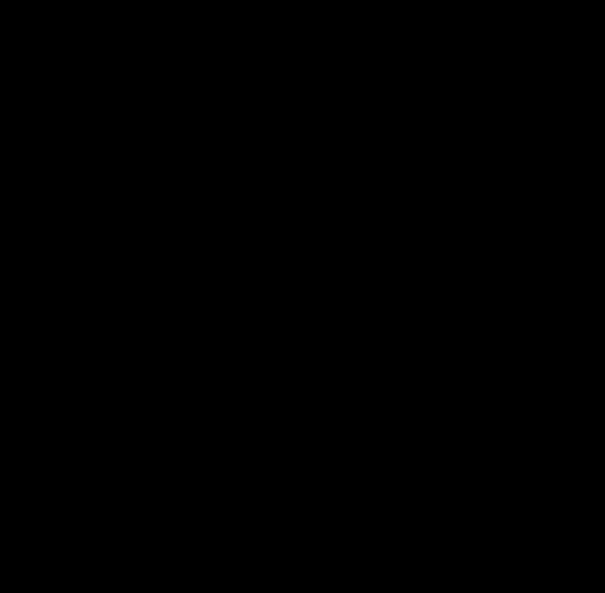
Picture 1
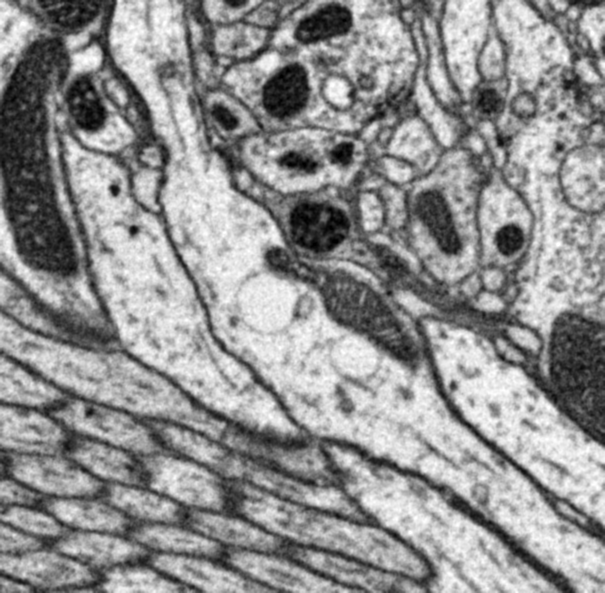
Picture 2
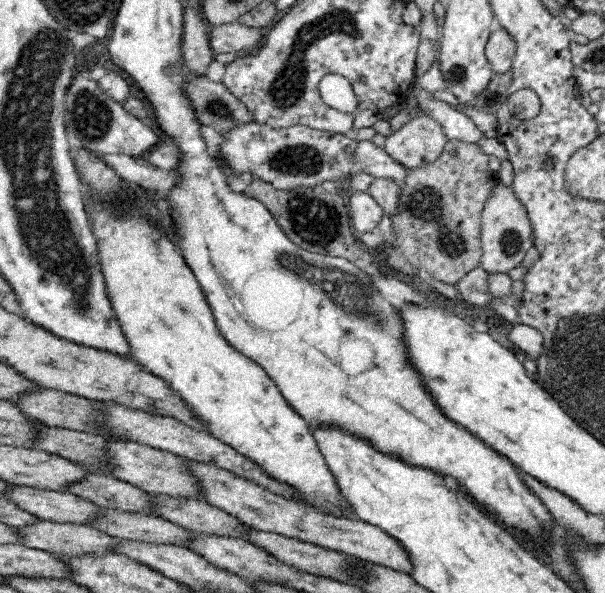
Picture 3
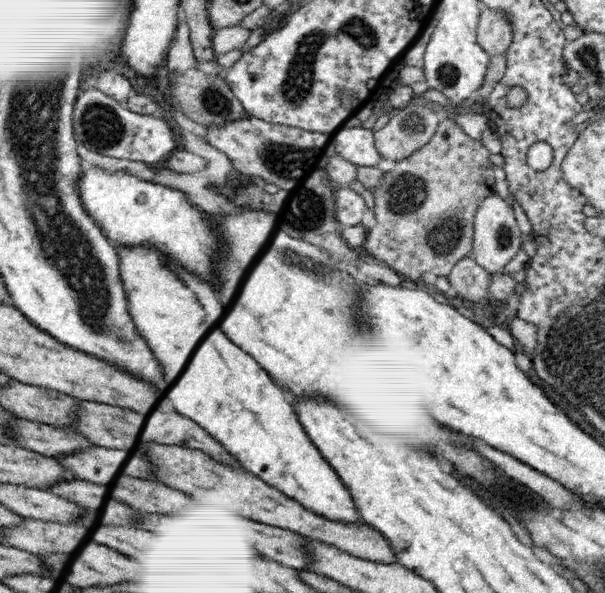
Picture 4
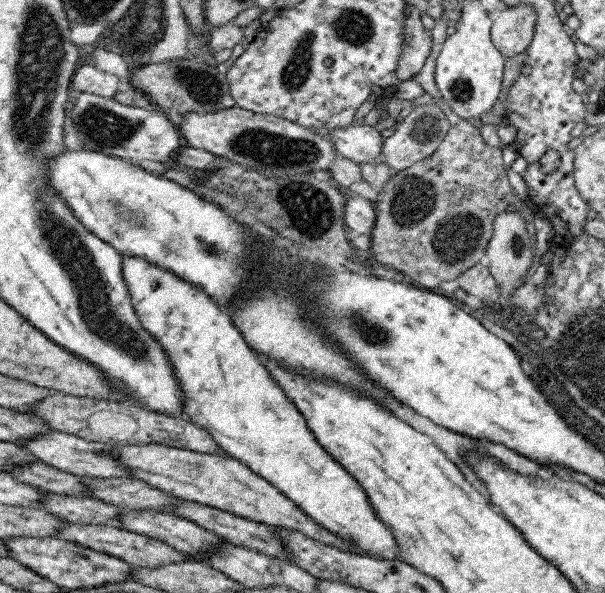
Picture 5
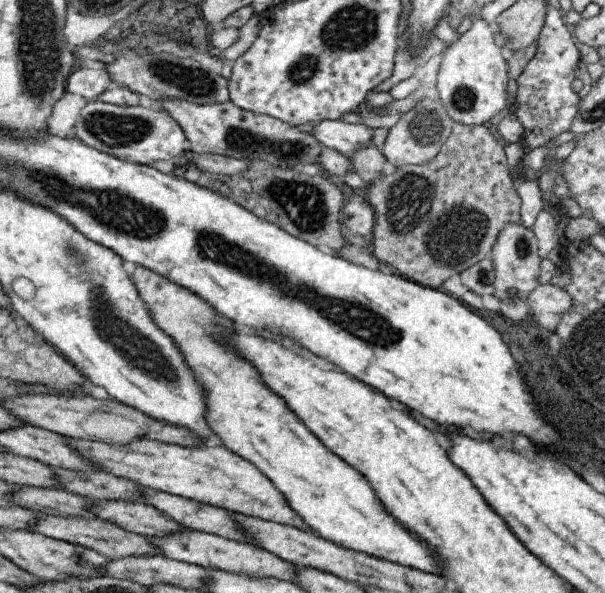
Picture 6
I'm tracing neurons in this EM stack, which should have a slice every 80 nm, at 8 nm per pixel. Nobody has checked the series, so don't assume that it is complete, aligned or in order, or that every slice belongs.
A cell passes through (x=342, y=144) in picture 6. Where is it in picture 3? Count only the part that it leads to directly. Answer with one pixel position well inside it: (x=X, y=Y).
(x=376, y=162)

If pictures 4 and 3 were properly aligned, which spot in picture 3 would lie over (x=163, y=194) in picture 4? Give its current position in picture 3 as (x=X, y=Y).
(x=155, y=189)

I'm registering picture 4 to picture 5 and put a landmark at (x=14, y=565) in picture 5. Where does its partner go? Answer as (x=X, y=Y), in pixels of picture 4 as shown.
(x=27, y=574)

